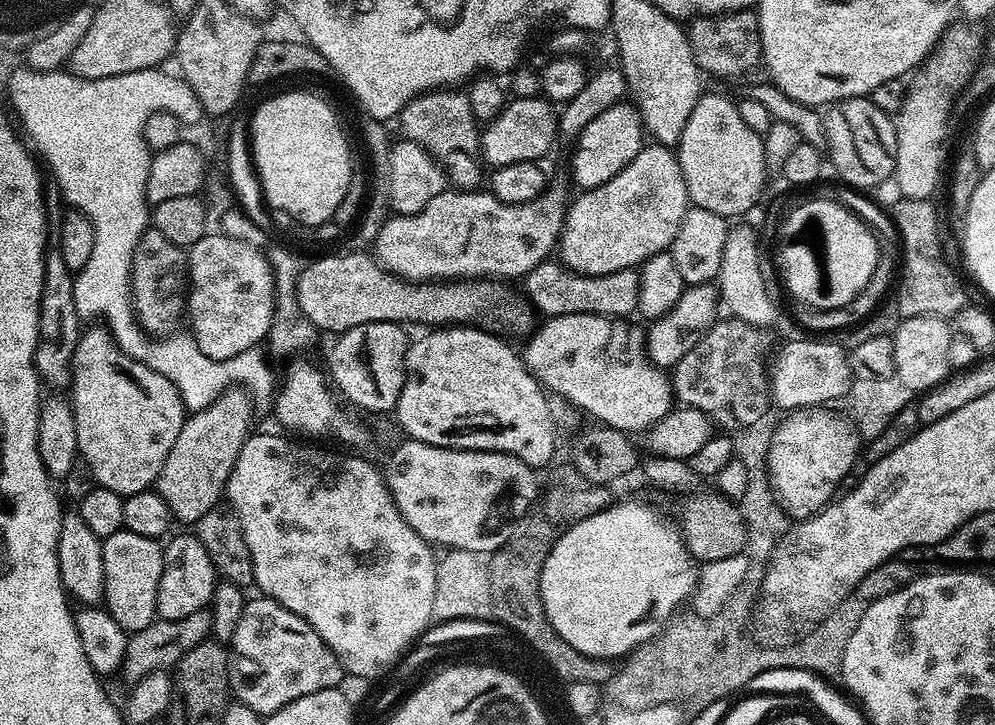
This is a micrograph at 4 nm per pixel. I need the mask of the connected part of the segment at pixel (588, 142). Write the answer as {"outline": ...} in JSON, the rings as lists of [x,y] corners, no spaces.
{"outline":[[[621,102],[610,106],[610,110],[602,110],[598,118],[594,118],[575,137],[576,149],[572,152],[572,180],[577,189],[587,190],[602,186],[602,182],[610,182],[614,174],[618,174],[637,156],[646,144],[644,122],[639,111],[631,103]]]}

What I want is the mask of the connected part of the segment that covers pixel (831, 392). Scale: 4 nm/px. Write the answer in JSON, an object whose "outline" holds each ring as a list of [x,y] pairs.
{"outline":[[[828,338],[792,340],[780,353],[776,365],[770,368],[770,400],[783,410],[795,410],[809,406],[828,406],[839,398],[847,397],[854,383],[848,365],[848,352],[839,343],[831,344]]]}

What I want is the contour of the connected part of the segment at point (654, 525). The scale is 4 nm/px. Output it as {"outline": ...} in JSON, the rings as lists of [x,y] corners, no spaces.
{"outline":[[[640,500],[613,502],[601,512],[563,529],[556,537],[544,569],[546,618],[558,636],[580,654],[616,662],[661,634],[681,611],[680,603],[685,603],[696,589],[697,575],[697,565],[679,531],[664,521],[662,513]]]}

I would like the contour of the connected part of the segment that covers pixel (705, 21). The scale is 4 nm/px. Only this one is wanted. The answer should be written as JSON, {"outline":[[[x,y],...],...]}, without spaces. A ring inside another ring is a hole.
{"outline":[[[755,11],[725,12],[722,16],[695,17],[687,25],[690,50],[701,73],[712,76],[759,77],[764,68],[764,55],[760,45],[760,23]]]}

